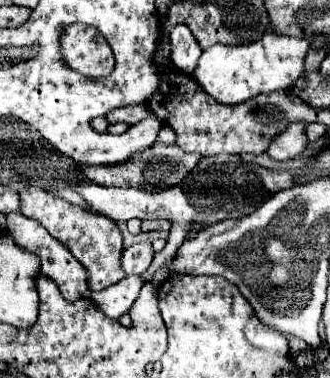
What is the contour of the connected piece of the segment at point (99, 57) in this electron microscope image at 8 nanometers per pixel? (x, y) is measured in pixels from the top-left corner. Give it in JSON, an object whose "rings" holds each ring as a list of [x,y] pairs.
{"rings":[[[74,23],[62,35],[62,57],[68,67],[88,77],[106,77],[114,69],[114,55],[102,33],[90,25]]]}

